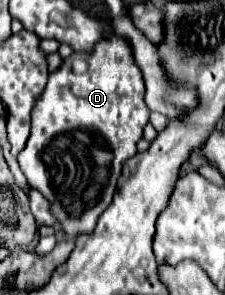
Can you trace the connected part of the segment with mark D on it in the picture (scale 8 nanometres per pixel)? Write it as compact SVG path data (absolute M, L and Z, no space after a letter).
M107 34L91 52L73 52L63 64L49 74L45 90L37 96L31 112L31 136L17 162L31 188L37 188L53 208L61 228L69 236L91 232L97 218L109 208L121 166L127 158L137 154L137 140L149 122L149 108L145 104L145 82L135 62L133 48L127 38Z

